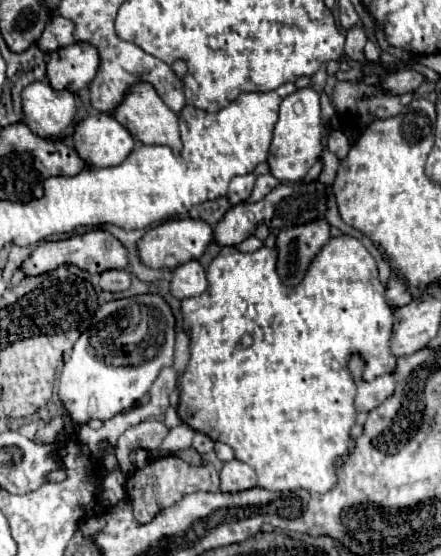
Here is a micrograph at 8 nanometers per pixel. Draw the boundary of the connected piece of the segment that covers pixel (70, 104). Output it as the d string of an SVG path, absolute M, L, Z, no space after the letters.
M33 82L21 92L23 122L41 138L63 140L77 118L77 96L53 90L47 82Z

